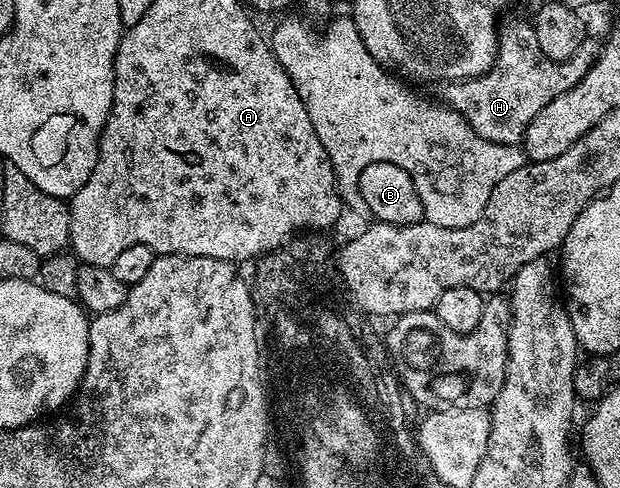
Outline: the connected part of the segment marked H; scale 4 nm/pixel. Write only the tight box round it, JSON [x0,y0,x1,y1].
[441,17,599,145]

